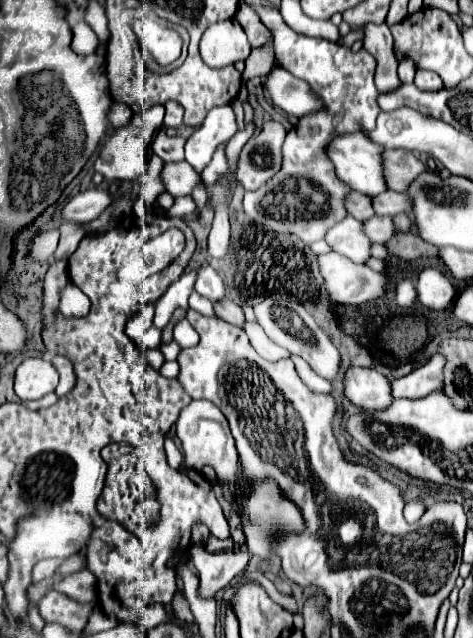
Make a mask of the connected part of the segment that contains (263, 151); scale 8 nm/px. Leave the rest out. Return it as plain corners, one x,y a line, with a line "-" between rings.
271,120
265,122
261,132
251,138
237,160
237,168
233,172
235,182
239,182
245,190
255,190
281,168
281,146
287,130
283,124

